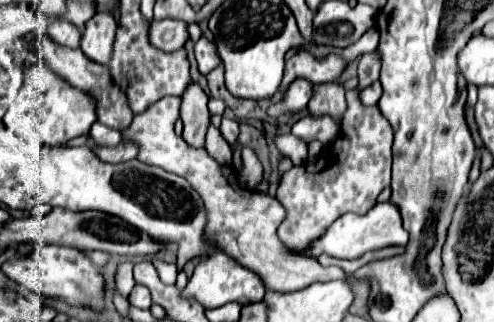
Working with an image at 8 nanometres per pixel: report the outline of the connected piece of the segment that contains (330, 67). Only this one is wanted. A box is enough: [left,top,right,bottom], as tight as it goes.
[282,48,348,88]

